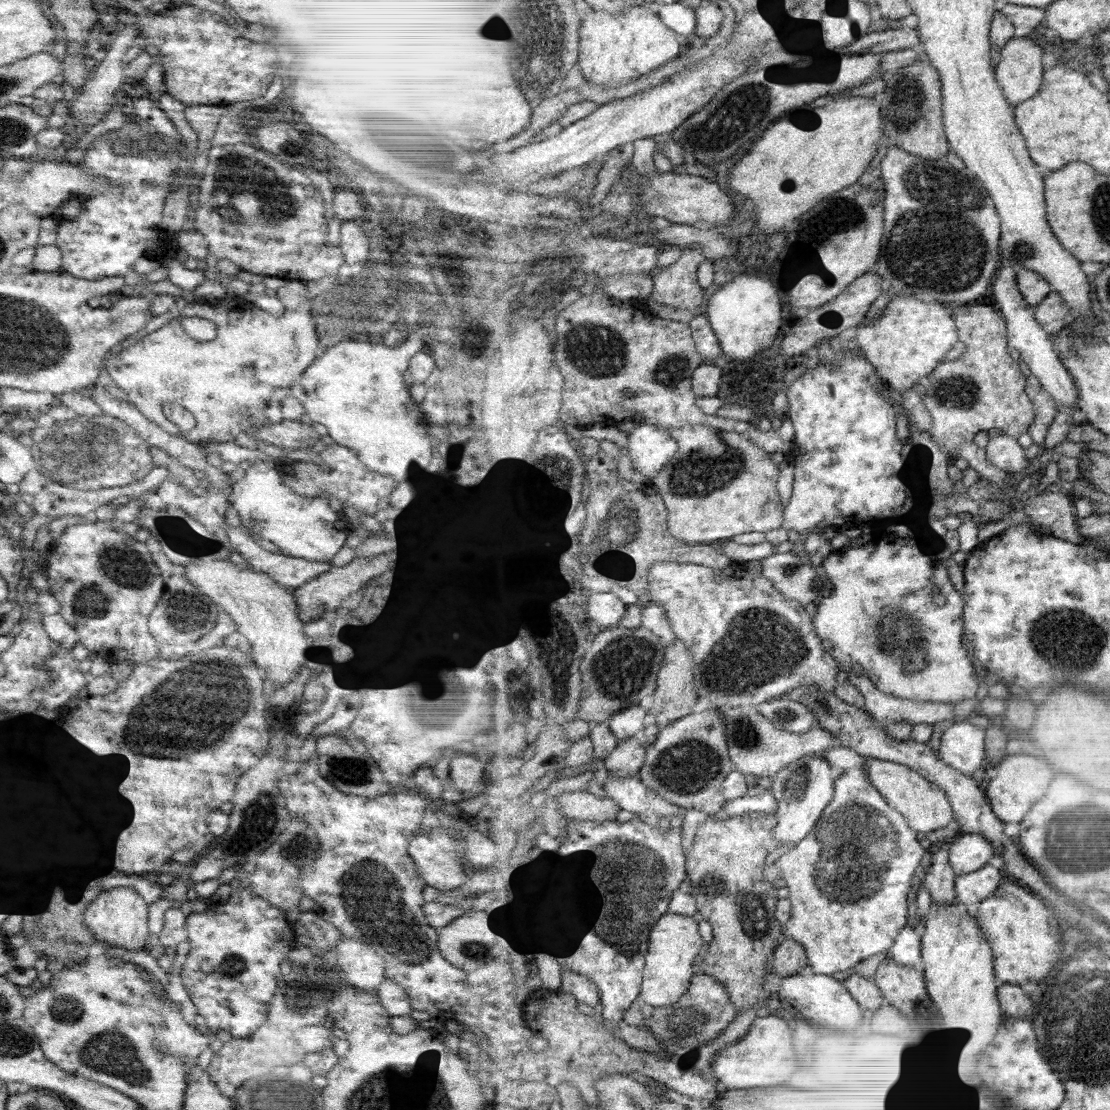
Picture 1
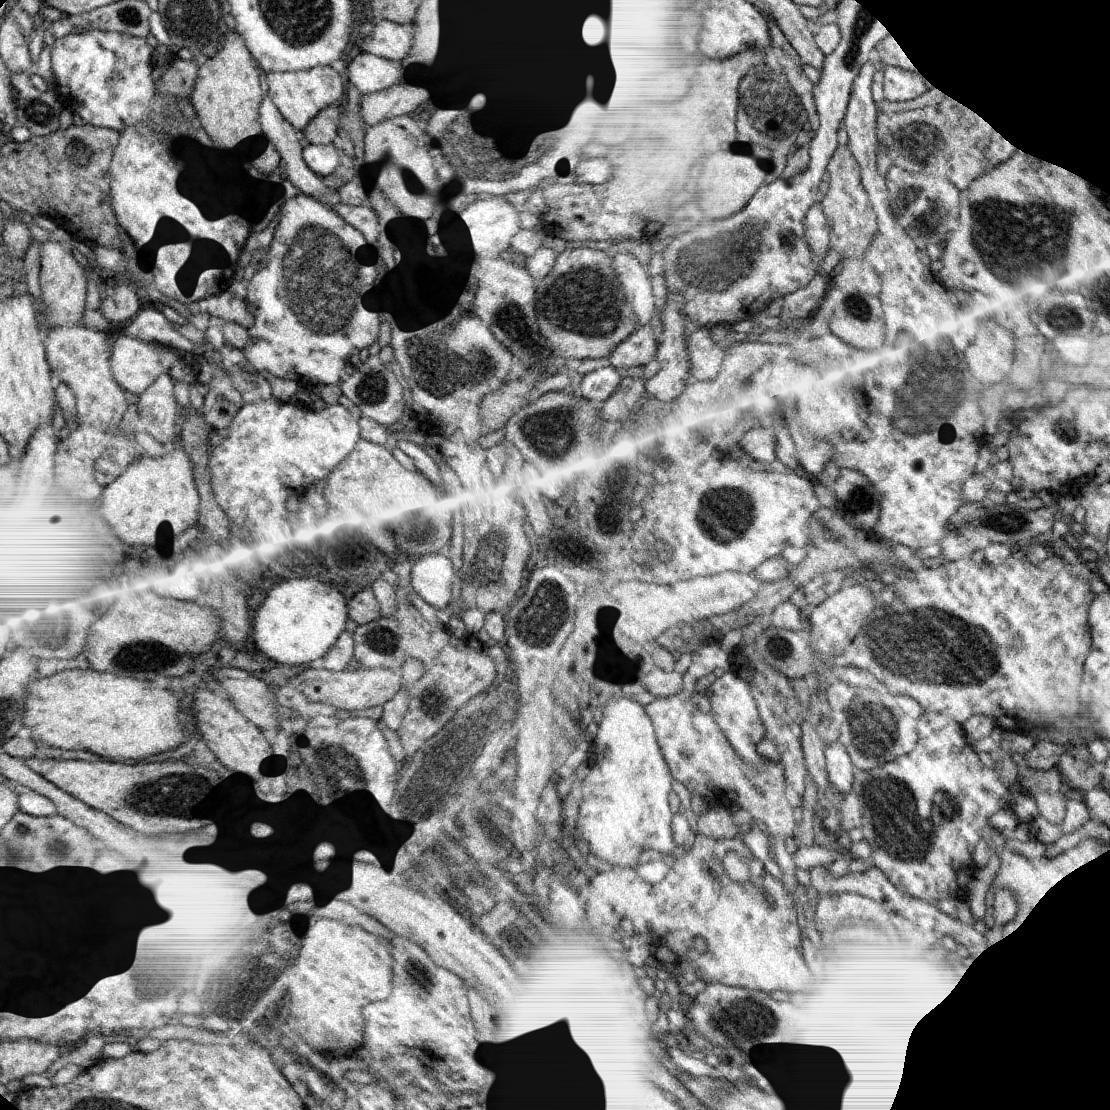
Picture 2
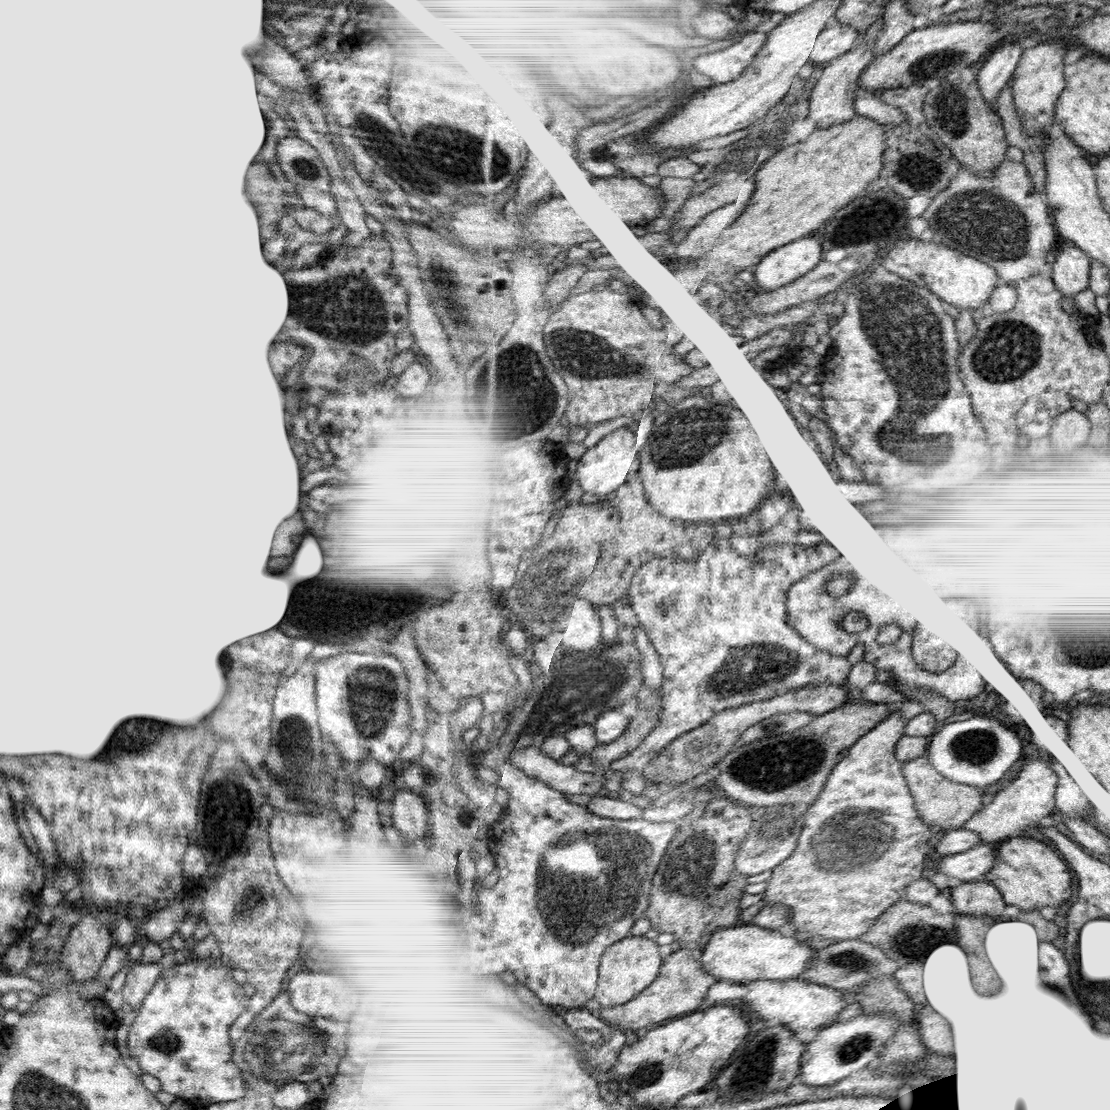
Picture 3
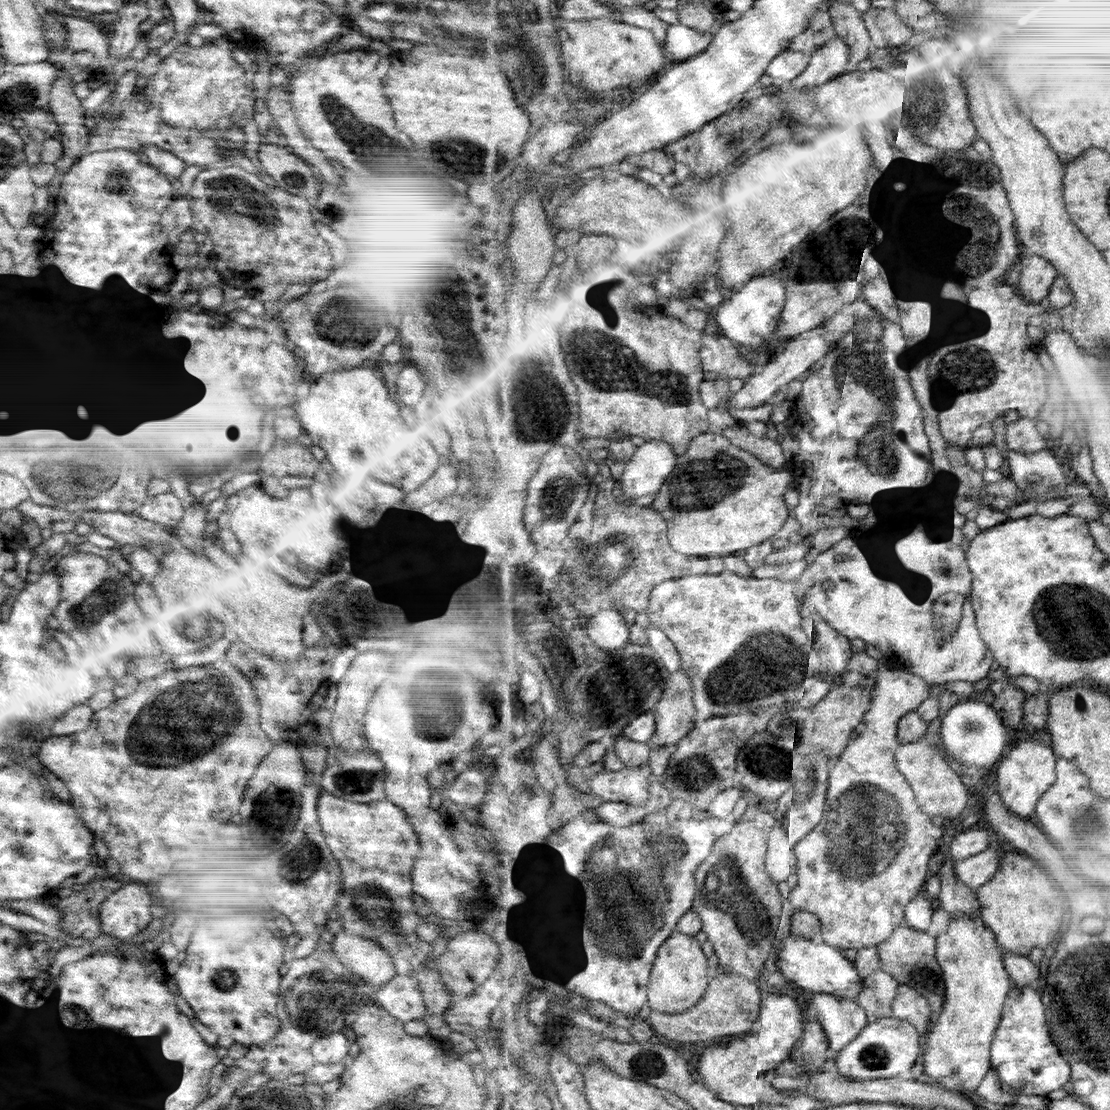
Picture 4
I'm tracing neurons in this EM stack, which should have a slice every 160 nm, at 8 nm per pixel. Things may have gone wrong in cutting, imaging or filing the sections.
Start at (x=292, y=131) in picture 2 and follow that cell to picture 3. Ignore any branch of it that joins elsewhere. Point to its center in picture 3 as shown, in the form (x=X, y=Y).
(x=863, y=852)

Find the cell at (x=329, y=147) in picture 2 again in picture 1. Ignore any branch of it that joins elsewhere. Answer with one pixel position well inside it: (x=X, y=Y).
(x=964, y=746)

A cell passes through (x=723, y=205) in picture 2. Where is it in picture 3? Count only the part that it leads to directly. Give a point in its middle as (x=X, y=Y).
(x=629, y=968)

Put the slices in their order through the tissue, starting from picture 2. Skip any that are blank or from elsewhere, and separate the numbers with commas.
2, 1, 4, 3

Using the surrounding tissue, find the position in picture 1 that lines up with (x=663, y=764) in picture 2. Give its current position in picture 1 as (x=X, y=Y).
(x=340, y=445)

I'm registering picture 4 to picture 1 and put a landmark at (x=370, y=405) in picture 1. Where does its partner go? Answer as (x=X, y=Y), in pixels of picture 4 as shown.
(x=359, y=427)

